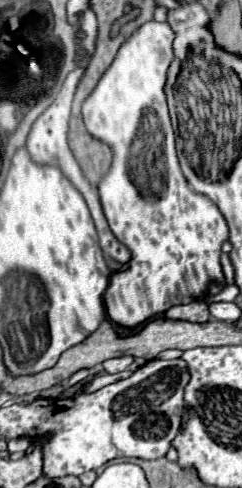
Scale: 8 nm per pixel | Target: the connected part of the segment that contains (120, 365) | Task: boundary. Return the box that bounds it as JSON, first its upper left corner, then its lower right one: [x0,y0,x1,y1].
[103,356,133,374]

